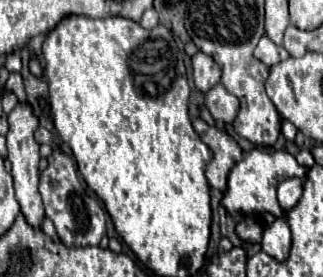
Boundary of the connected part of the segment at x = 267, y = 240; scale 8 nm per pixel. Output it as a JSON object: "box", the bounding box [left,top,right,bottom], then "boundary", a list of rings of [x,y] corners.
{"box":[262,219,290,261],"boundary":[[[276,219],[270,227],[264,229],[262,249],[276,261],[286,261],[290,255],[290,227],[284,219]]]}

